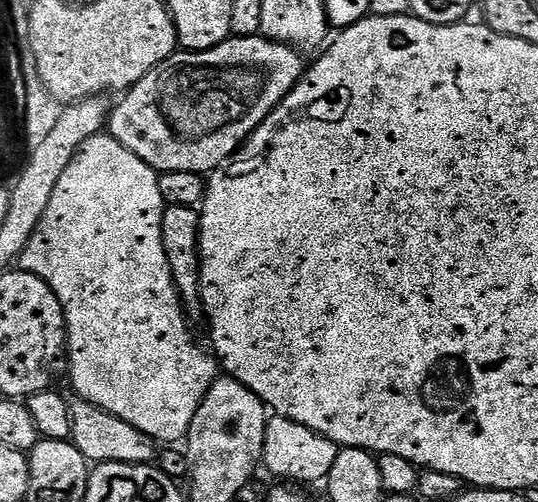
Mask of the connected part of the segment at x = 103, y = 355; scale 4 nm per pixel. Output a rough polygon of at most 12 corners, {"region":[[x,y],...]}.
{"region":[[110,135],[18,264],[82,400],[186,438],[221,366],[173,283],[160,174]]}

